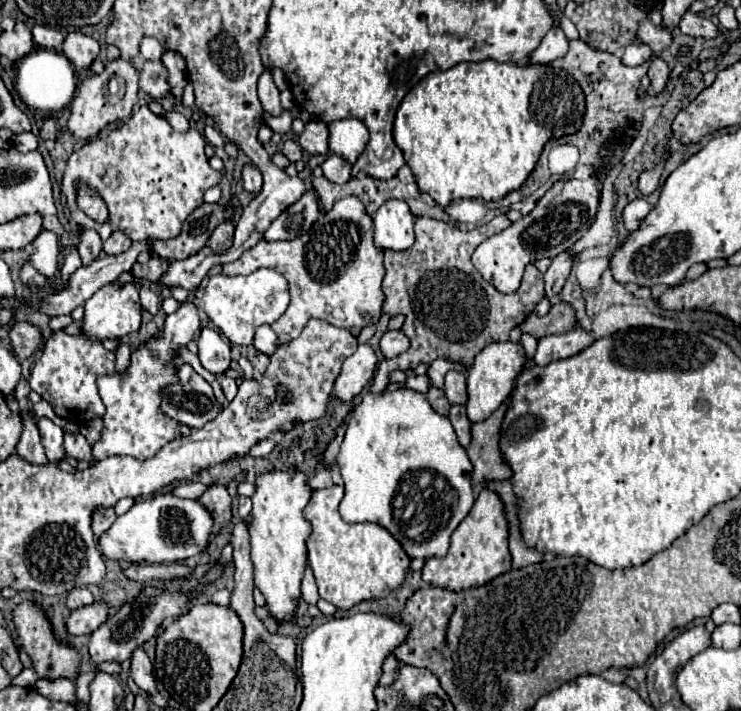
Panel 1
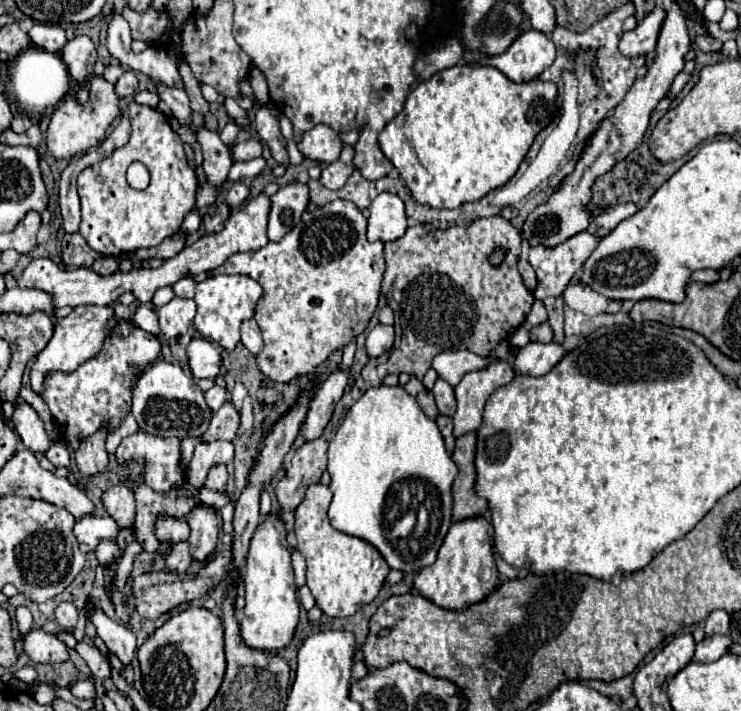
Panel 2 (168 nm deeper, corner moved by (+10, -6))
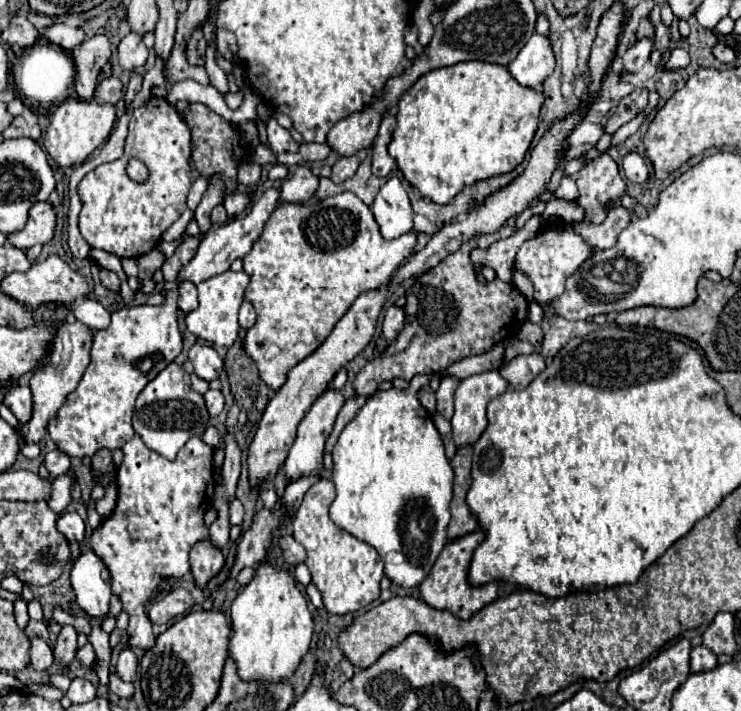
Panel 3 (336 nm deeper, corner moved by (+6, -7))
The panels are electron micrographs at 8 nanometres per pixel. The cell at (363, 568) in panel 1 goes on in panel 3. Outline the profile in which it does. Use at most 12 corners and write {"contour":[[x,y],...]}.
{"contour":[[320,477],[294,515],[294,539],[330,613],[378,599],[384,561],[332,523]]}

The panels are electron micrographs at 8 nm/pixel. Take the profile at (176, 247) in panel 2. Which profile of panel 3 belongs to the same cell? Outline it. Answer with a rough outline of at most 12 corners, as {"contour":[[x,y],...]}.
{"contour":[[158,247],[140,257],[140,295],[154,293],[154,271],[164,263]]}

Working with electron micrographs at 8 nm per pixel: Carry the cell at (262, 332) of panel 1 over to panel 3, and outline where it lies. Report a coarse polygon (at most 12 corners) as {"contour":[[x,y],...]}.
{"contour":[[242,301],[238,319],[242,329],[256,323],[256,311],[250,301]]}

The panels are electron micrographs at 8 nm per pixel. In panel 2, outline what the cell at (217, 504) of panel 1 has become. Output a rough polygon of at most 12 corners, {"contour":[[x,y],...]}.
{"contour":[[198,504],[186,514],[190,556],[206,560],[218,544],[220,514]]}

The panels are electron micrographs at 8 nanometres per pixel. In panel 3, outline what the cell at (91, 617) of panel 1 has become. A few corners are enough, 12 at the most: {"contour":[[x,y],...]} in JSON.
{"contour":[[40,637],[32,639],[30,665],[46,671],[54,663],[52,649]]}

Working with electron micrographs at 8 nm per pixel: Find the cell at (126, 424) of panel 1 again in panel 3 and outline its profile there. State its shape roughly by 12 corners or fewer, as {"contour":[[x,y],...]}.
{"contour":[[178,285],[178,307],[188,313],[198,307],[196,285]]}

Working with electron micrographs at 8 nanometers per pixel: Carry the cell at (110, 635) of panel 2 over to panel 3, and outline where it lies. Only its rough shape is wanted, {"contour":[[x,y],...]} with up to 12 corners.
{"contour":[[92,549],[70,569],[78,605],[106,617],[110,573]]}

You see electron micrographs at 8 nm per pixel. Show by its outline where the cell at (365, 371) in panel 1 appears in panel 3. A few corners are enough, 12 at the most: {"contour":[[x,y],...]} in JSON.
{"contour":[[324,391],[298,425],[286,479],[324,471],[324,443],[344,405]]}

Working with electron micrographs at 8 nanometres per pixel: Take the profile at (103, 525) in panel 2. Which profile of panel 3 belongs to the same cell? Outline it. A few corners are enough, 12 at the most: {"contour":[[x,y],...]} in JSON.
{"contour":[[62,513],[56,527],[68,541],[86,537],[78,513]]}

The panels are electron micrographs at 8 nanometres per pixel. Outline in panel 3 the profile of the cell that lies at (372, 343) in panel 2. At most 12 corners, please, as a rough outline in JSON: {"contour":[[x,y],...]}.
{"contour":[[388,307],[382,337],[394,341],[404,327],[404,309]]}

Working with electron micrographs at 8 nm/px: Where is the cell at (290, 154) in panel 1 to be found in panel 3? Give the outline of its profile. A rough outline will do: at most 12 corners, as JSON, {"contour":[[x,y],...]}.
{"contour":[[268,121],[268,145],[274,153],[298,153],[298,143]]}

